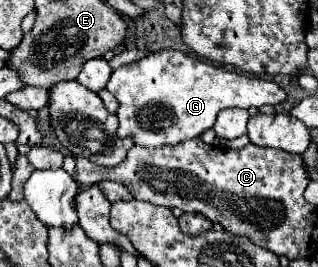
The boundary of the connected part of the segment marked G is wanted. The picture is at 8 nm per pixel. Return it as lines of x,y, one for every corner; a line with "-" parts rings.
159,50
153,54
147,54
127,66
117,68
111,74
111,80
107,84
107,90
119,100
119,110
117,110
117,118
119,118
119,128
117,128
117,136
119,138
133,138
133,142
137,146
165,146
165,144
179,144
183,140
191,140
191,138
199,138
205,130
213,128
217,114
225,108
259,108
263,104
271,104
277,106
281,102
287,100
285,90
265,78
259,76
249,76
249,74
239,74
233,70
225,70
219,66
213,66
211,62
203,62
195,56
189,56
181,50

